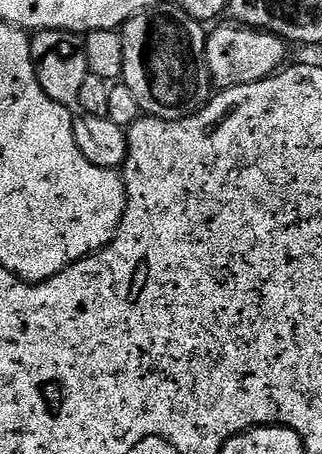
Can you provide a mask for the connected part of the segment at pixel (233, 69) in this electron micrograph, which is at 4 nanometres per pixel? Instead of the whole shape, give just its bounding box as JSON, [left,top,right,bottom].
[207,24,288,90]

